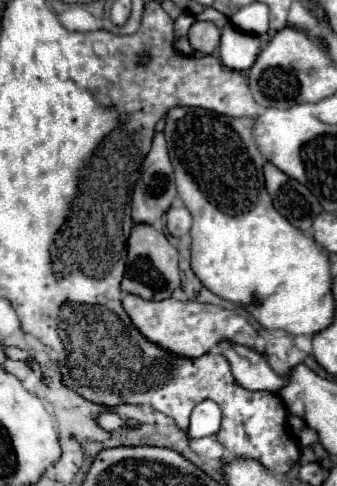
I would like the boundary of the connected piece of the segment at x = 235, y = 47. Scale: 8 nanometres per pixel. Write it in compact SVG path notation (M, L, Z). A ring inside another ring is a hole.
M226 22L226 26L222 28L218 52L224 66L240 72L248 70L260 52L260 38Z

